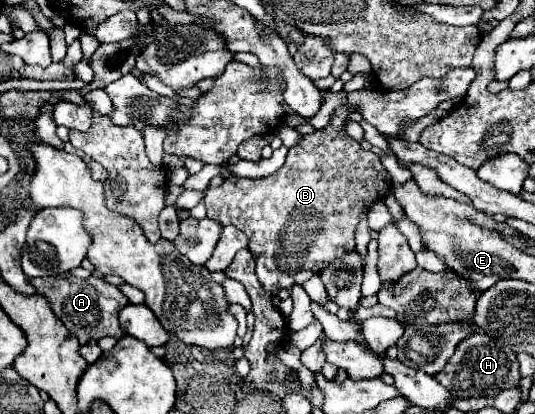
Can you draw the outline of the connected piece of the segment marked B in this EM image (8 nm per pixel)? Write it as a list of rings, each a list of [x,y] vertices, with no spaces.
[[[337,107],[325,129],[305,135],[297,147],[289,149],[285,165],[275,175],[255,181],[229,179],[231,201],[237,207],[223,213],[239,213],[239,217],[219,223],[235,225],[249,237],[249,251],[257,261],[257,277],[271,295],[279,289],[301,285],[343,255],[345,249],[353,249],[359,217],[391,189],[389,173],[379,157],[363,151],[347,135],[347,111],[359,111],[359,107]]]

